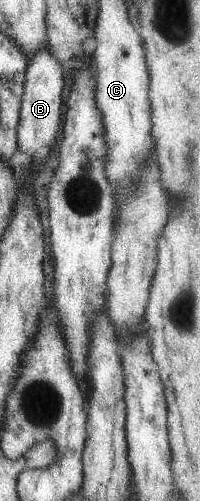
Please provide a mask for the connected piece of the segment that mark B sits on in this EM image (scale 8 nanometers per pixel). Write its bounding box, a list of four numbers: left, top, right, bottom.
[16,47,64,161]

